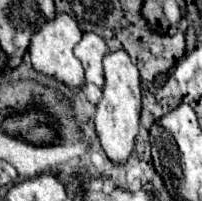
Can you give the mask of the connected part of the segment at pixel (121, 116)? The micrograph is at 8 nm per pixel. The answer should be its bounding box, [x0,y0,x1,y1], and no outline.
[95,50,141,164]

